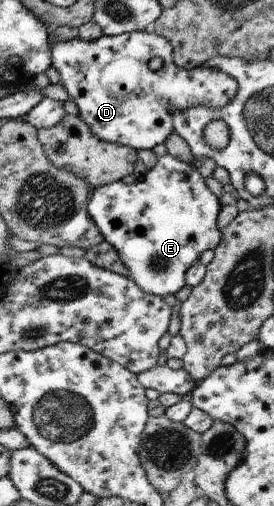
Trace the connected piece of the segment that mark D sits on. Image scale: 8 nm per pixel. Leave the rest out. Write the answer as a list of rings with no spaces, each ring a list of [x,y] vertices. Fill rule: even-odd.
[[[150,29],[112,36],[102,35],[90,42],[78,37],[64,42],[50,38],[49,51],[51,66],[59,74],[58,84],[66,90],[68,99],[74,102],[80,120],[90,128],[90,132],[102,142],[129,146],[137,151],[151,150],[154,146],[162,144],[173,132],[172,110],[186,110],[190,106],[204,106],[214,110],[226,106],[236,94],[236,81],[216,68],[178,68],[172,60],[172,48],[168,40]],[[154,57],[160,58],[161,65],[158,70],[151,71],[147,64]]]

